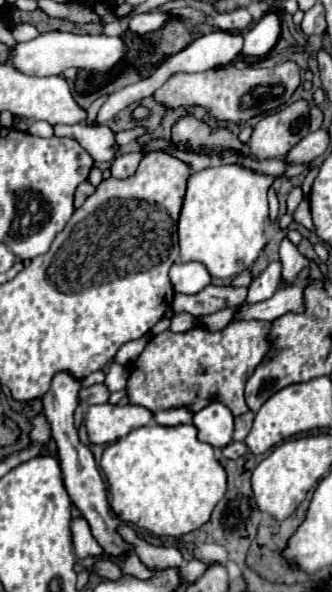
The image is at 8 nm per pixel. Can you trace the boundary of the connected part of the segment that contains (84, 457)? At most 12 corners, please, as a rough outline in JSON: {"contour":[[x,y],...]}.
{"contour":[[56,373],[42,397],[64,485],[104,555],[128,543],[116,533],[104,481],[78,441],[82,381]]}

